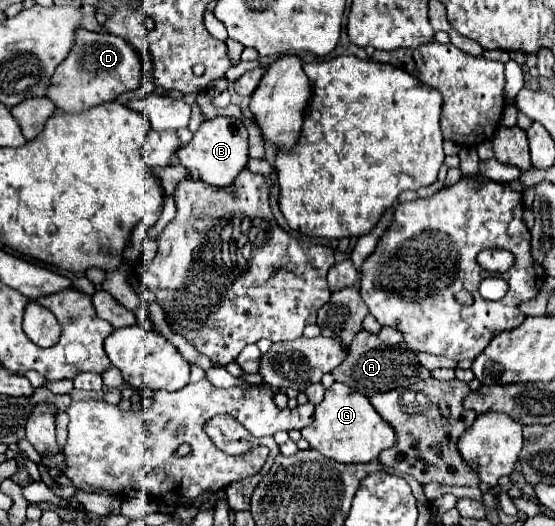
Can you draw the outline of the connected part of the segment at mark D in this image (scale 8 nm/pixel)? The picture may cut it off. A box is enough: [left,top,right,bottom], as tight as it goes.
[47,30,153,112]

